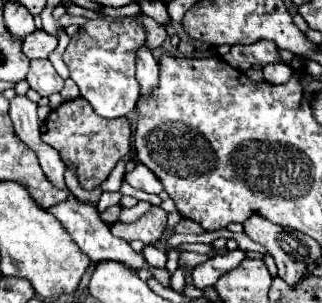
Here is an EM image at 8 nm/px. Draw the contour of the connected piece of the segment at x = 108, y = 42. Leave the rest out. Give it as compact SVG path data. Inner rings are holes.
M133 18L123 22L113 20L87 20L77 34L71 36L63 62L71 72L71 80L79 86L81 96L103 118L127 116L139 98L139 82L135 80L135 52L137 44L145 42L145 30Z

